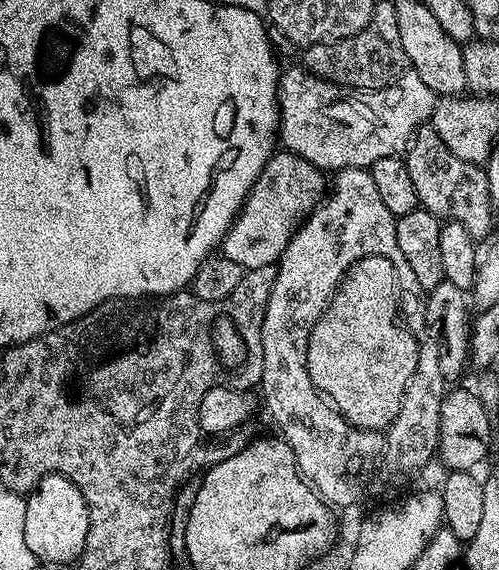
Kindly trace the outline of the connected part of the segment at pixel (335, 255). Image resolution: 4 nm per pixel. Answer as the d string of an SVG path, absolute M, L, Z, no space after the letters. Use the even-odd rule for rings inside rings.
M344 168L335 173L334 184L330 186L328 195L320 202L324 212L316 216L316 220L305 217L305 221L296 229L286 250L280 256L276 266L275 282L272 283L271 298L264 311L262 326L262 370L258 373L260 392L264 395L264 408L270 419L276 423L279 435L290 446L300 475L319 492L321 498L329 505L340 508L352 508L355 504L364 504L367 500L376 500L387 494L391 488L400 488L415 472L420 472L437 455L440 447L440 415L442 402L446 395L446 381L438 363L438 350L431 338L419 341L417 368L407 387L407 395L428 396L432 392L432 400L405 399L401 410L391 425L383 431L364 431L356 428L320 392L317 391L310 374L307 373L306 354L310 334L317 320L327 306L323 300L298 300L298 292L309 292L312 296L322 296L336 288L332 280L344 278L340 268L349 269L354 265L352 256L360 261L370 256L388 258L394 265L401 265L402 252L398 248L396 217L383 205L379 191L375 188L374 178L369 169Z

